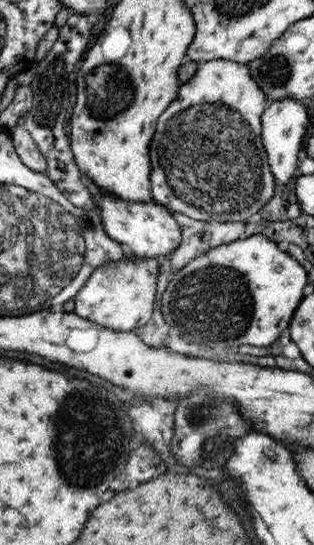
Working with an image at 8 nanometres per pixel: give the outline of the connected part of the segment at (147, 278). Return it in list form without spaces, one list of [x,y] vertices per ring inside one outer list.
[[[133,256],[121,262],[107,262],[87,278],[75,298],[74,312],[97,326],[116,332],[131,332],[150,321],[154,312],[160,269],[157,258]]]

